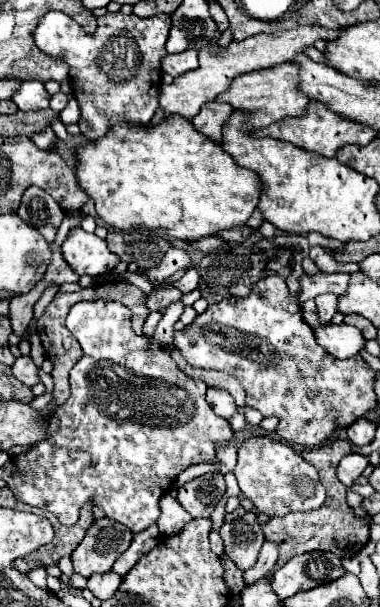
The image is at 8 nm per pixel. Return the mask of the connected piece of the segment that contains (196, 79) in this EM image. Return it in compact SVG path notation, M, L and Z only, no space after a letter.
M298 26L292 30L282 30L282 32L274 32L274 34L256 34L250 36L242 42L230 42L226 48L222 48L218 54L210 54L208 48L200 50L200 68L182 74L180 78L176 78L172 84L164 84L160 88L160 106L164 110L166 116L170 114L180 114L184 118L194 118L202 104L214 100L220 92L224 92L230 82L244 72L252 72L252 70L260 70L260 68L270 68L274 64L282 64L282 62L290 62L296 54L302 52L302 48L312 46L314 40L322 38L322 40L334 40L338 36L338 30L326 30L320 26Z

